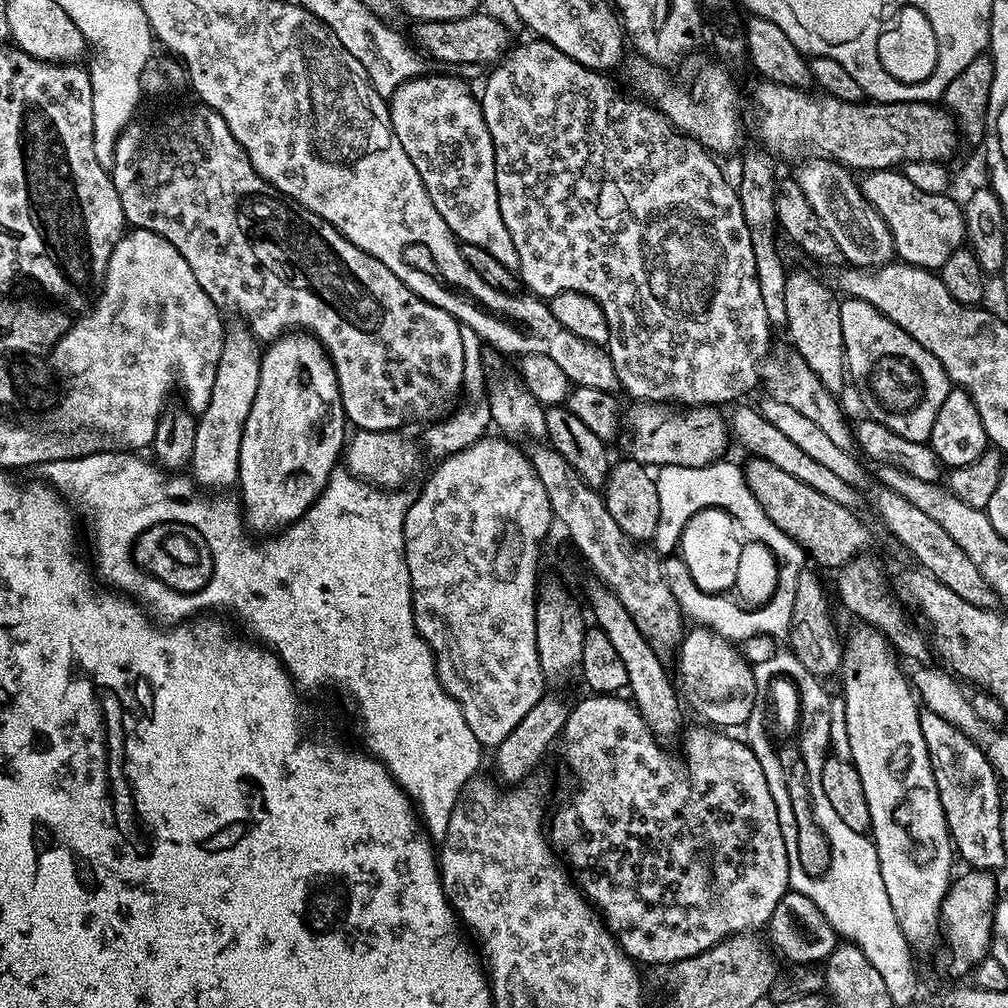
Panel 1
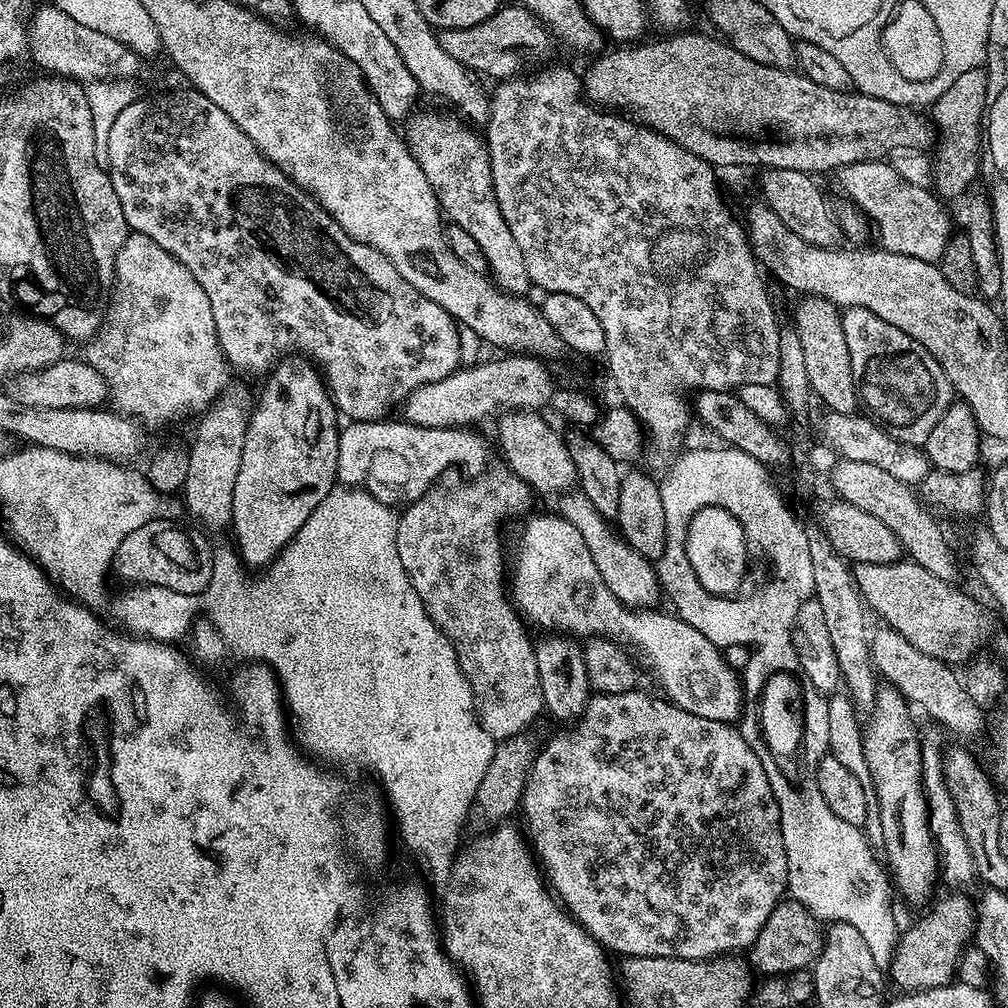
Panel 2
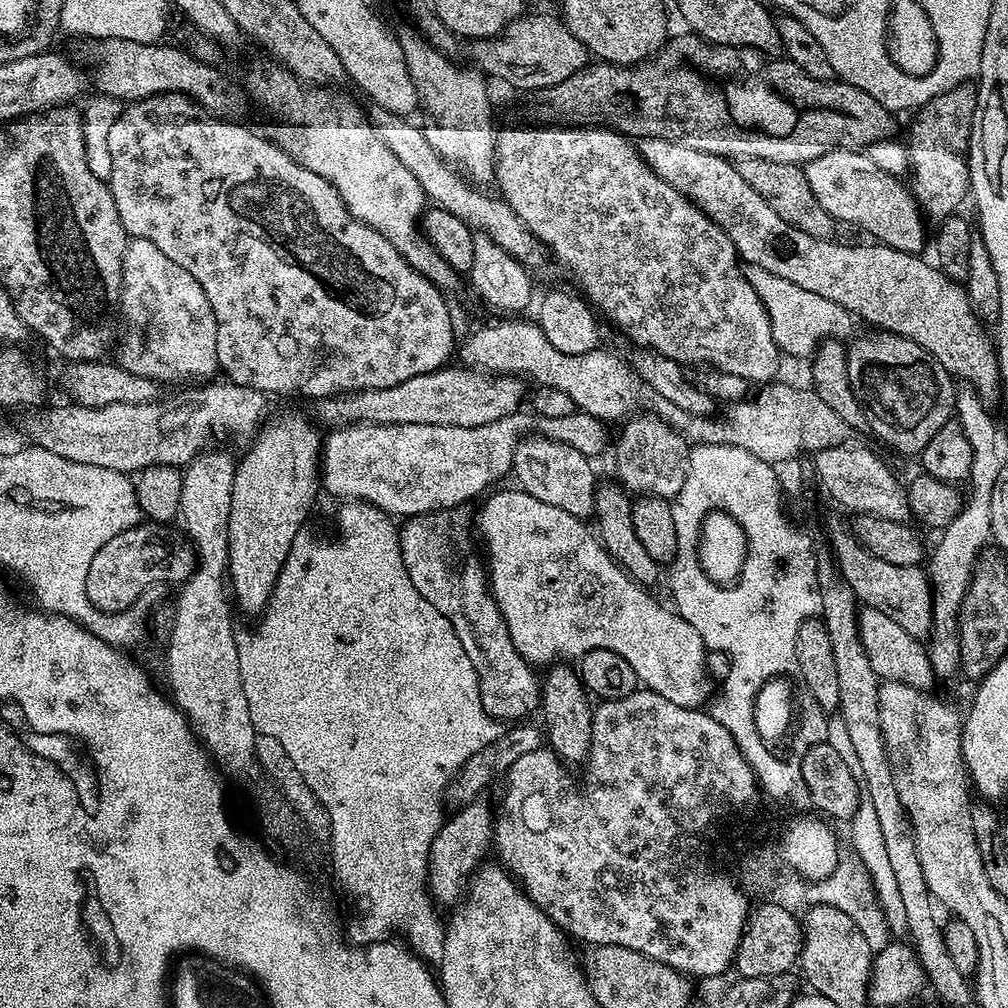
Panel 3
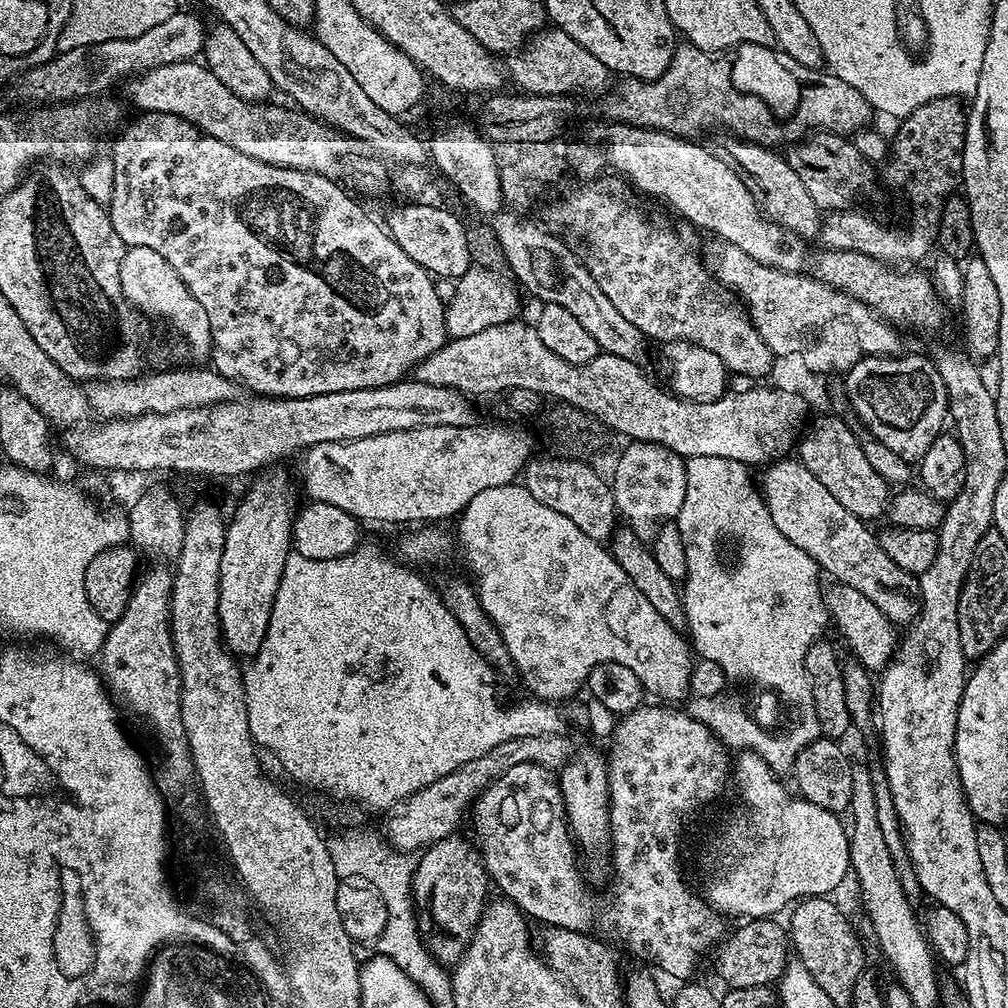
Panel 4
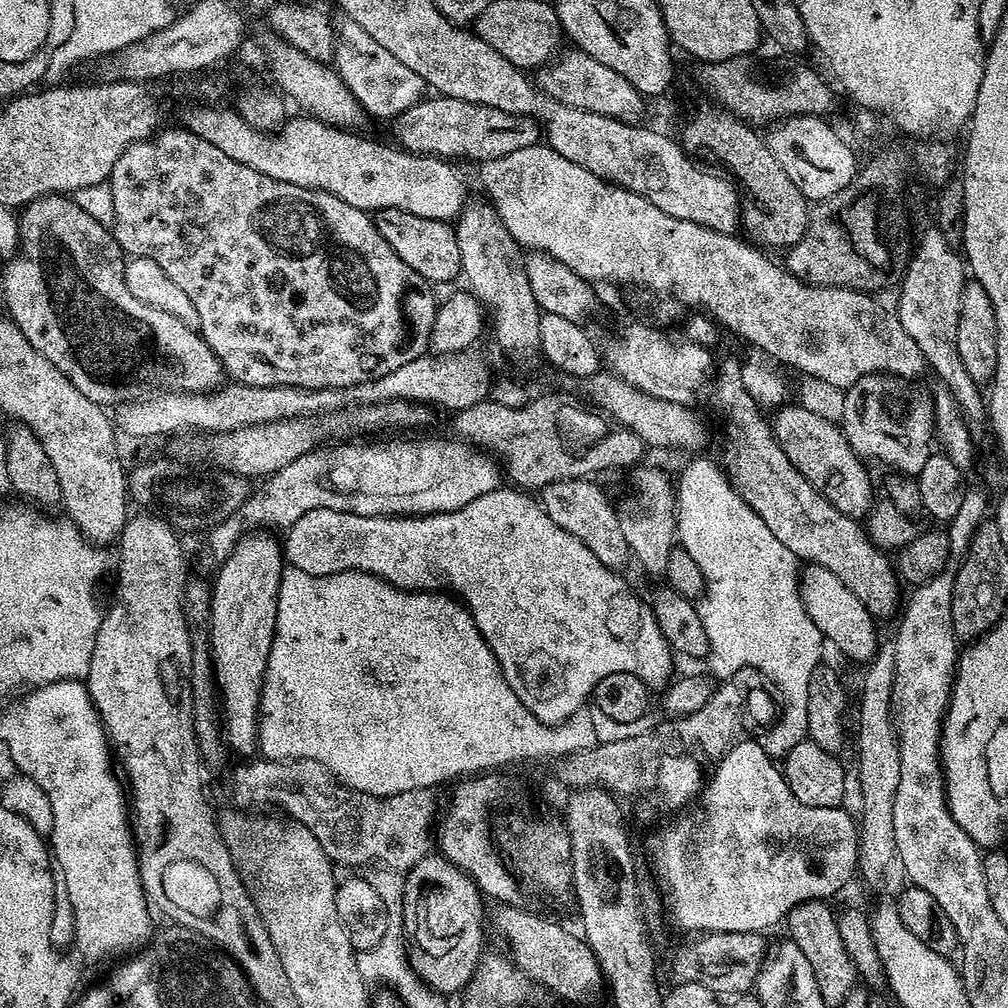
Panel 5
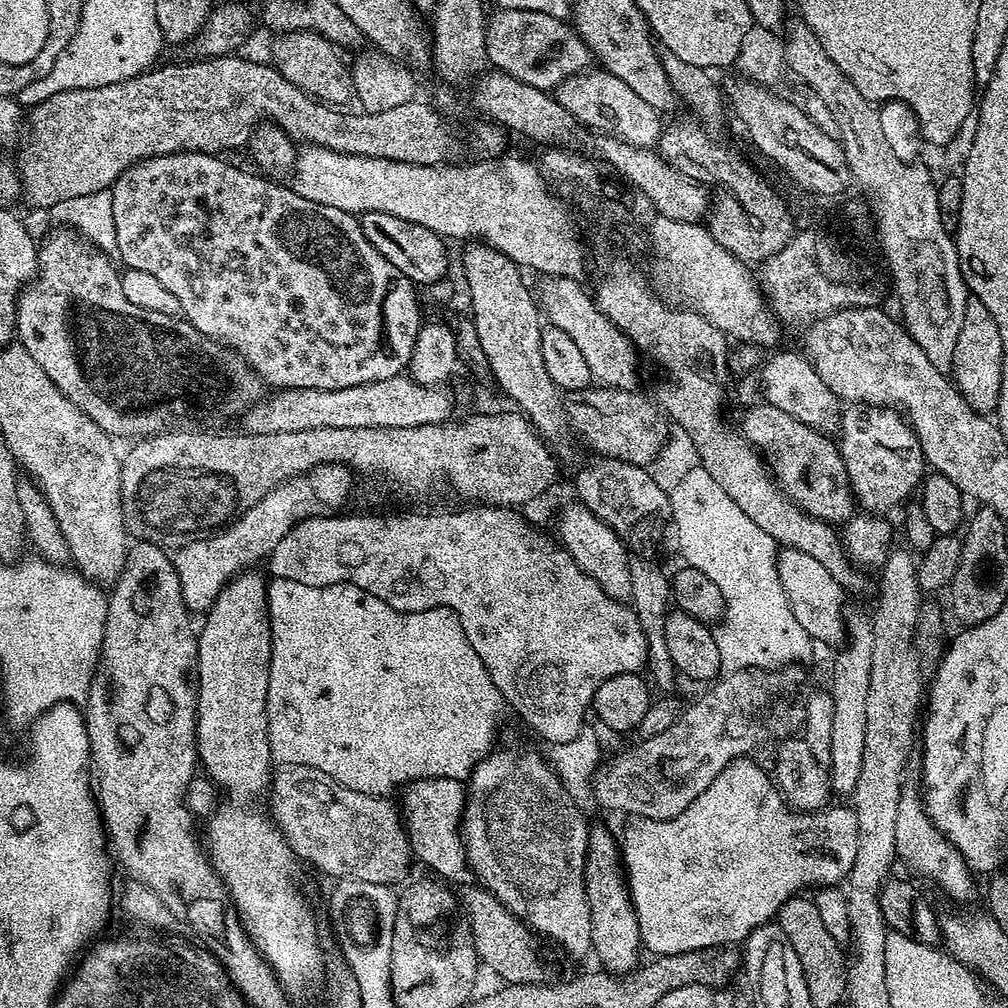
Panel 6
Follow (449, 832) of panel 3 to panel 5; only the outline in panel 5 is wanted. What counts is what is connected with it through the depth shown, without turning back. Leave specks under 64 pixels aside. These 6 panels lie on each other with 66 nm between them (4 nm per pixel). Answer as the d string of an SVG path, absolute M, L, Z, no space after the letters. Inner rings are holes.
M439 854L422 857L413 868L408 869L403 881L404 893L400 899L404 911L402 936L406 941L406 960L411 971L431 991L441 994L463 993L480 962L482 955L480 947L484 944L483 928L486 928L486 920L483 910L482 912L480 910L480 900L482 901L480 889L462 869Z

